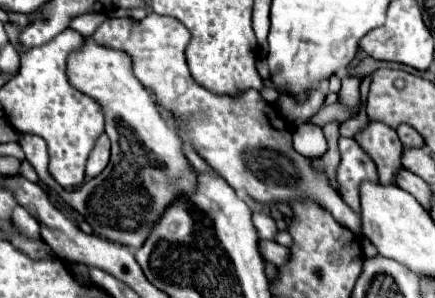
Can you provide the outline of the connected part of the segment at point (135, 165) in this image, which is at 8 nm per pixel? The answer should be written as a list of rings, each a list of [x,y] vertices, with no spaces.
[[[91,38],[85,40],[85,46],[79,52],[73,52],[67,62],[69,68],[69,80],[71,84],[81,90],[83,94],[95,98],[105,112],[105,134],[111,140],[111,160],[107,168],[97,176],[81,184],[81,190],[63,190],[61,198],[75,208],[85,222],[93,228],[93,232],[101,238],[107,238],[111,242],[125,244],[129,248],[139,250],[145,240],[149,238],[155,224],[161,220],[165,210],[181,196],[181,194],[193,194],[197,188],[197,172],[189,164],[187,156],[183,154],[183,142],[175,134],[175,130],[163,120],[163,116],[157,112],[157,106],[147,92],[147,88],[135,78],[133,74],[133,60],[123,50],[111,50],[105,46],[95,44]]]

